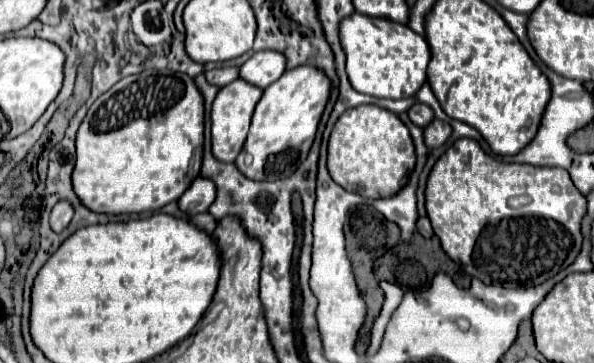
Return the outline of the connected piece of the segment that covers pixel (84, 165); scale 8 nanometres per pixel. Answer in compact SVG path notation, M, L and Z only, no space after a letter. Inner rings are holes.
M143 70L139 74L127 76L127 78L119 80L115 86L111 86L105 94L101 94L91 104L91 108L87 110L85 118L79 124L77 138L75 138L75 150L77 150L77 160L75 160L75 168L73 168L73 174L71 174L71 182L73 182L73 192L77 194L77 198L81 200L81 204L85 208L89 208L91 212L99 212L99 214L139 214L139 212L159 210L165 204L169 204L173 200L179 200L179 196L199 176L201 156L203 156L203 96L197 90L193 78L187 76L187 74L181 74L181 72Z

